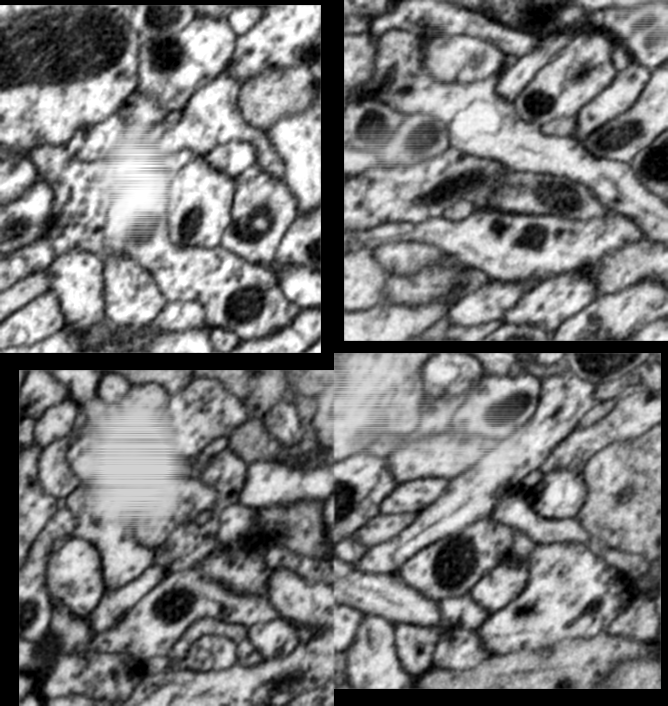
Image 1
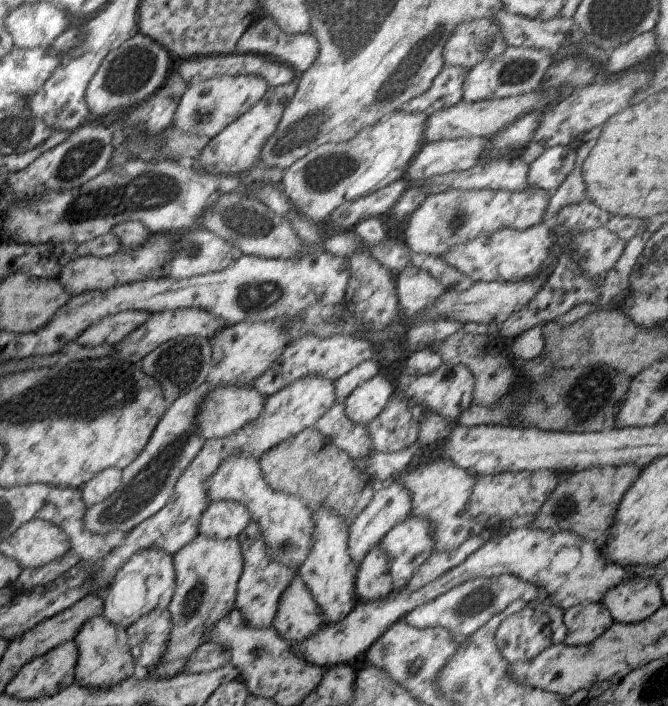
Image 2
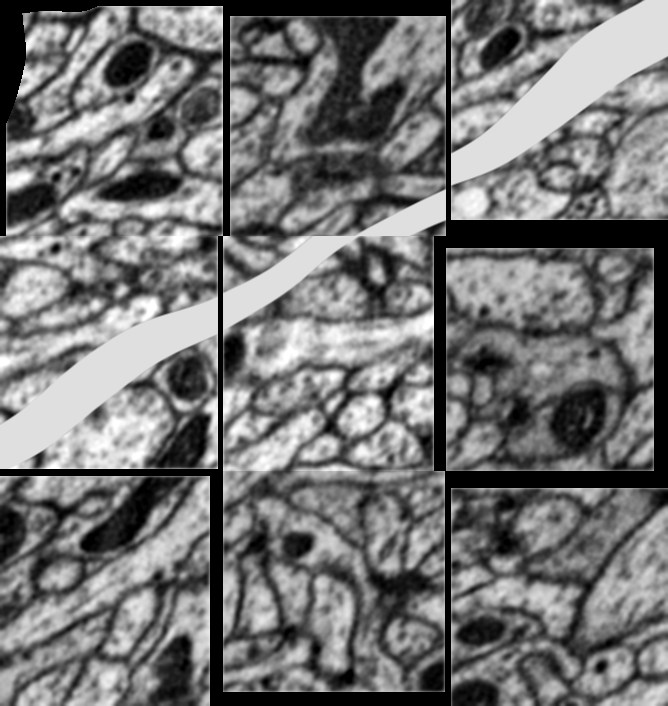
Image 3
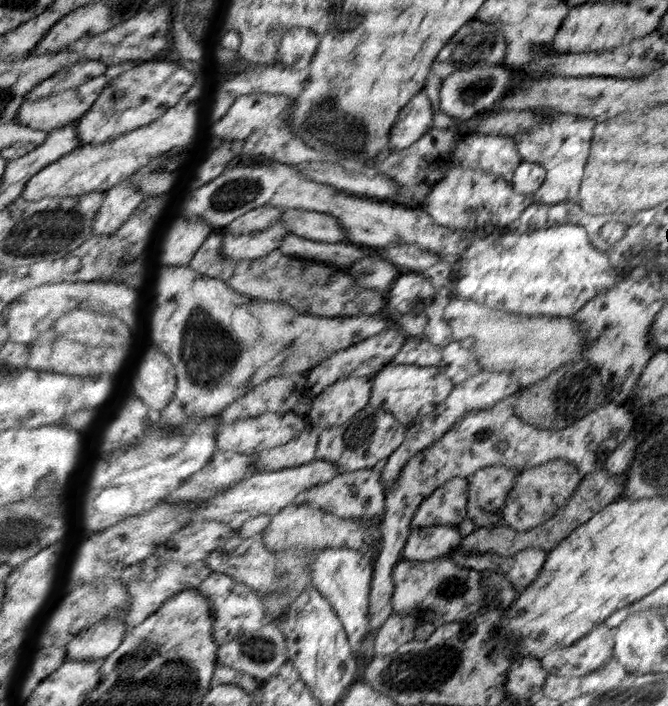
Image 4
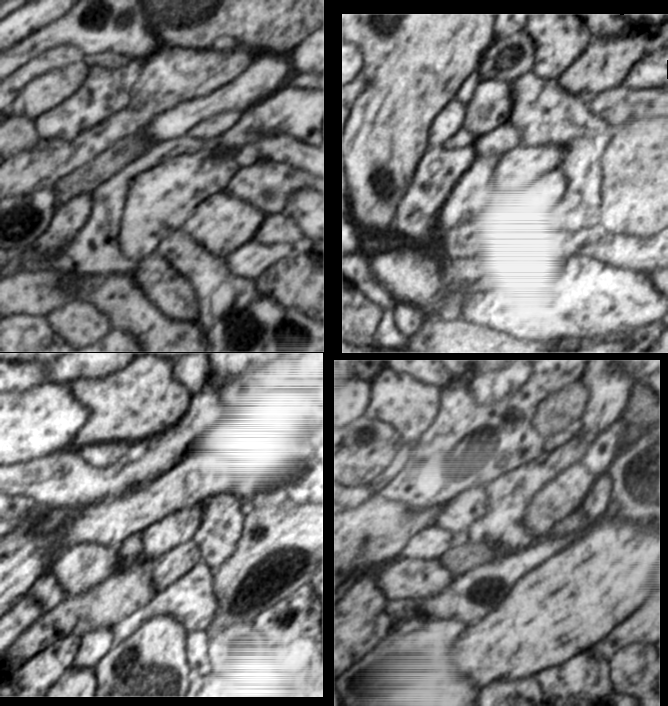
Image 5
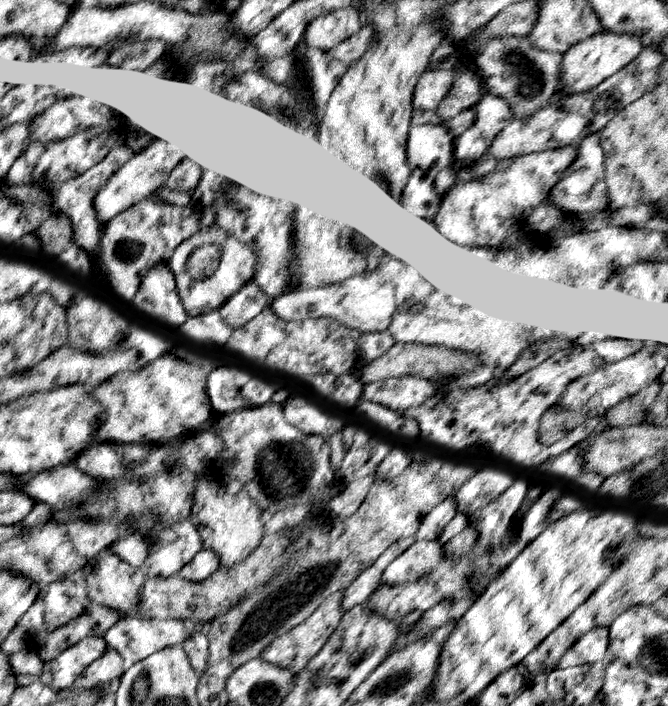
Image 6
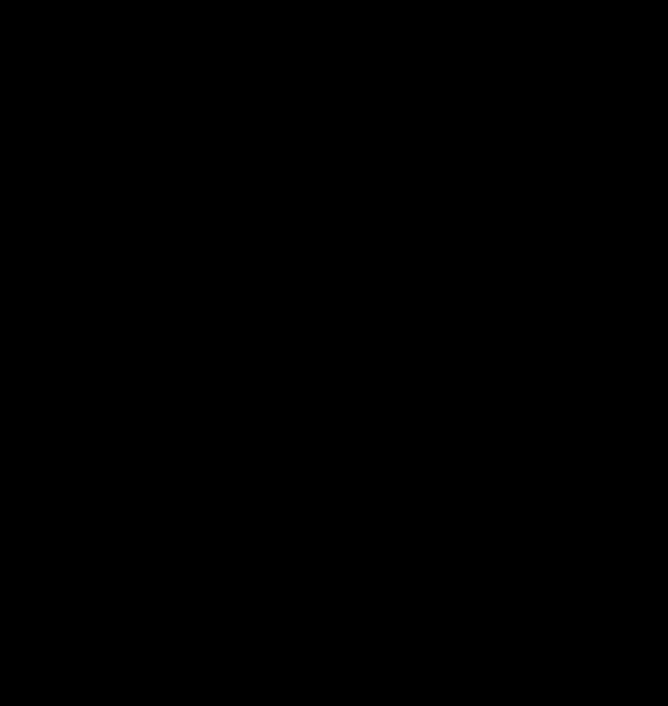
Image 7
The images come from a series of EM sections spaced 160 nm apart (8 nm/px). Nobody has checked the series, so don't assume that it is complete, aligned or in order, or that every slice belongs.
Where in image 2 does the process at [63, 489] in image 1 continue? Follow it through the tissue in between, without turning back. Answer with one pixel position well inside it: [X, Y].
[345, 434]

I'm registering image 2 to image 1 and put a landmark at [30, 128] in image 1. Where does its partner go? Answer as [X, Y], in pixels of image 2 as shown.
[44, 476]

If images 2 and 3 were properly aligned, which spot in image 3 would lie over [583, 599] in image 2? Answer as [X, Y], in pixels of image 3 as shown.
[606, 642]

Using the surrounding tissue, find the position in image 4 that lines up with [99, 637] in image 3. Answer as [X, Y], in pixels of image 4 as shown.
[71, 621]

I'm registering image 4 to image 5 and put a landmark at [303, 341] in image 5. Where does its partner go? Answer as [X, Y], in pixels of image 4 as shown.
[286, 351]

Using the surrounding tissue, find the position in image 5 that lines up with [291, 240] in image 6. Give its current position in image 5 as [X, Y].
[313, 186]

